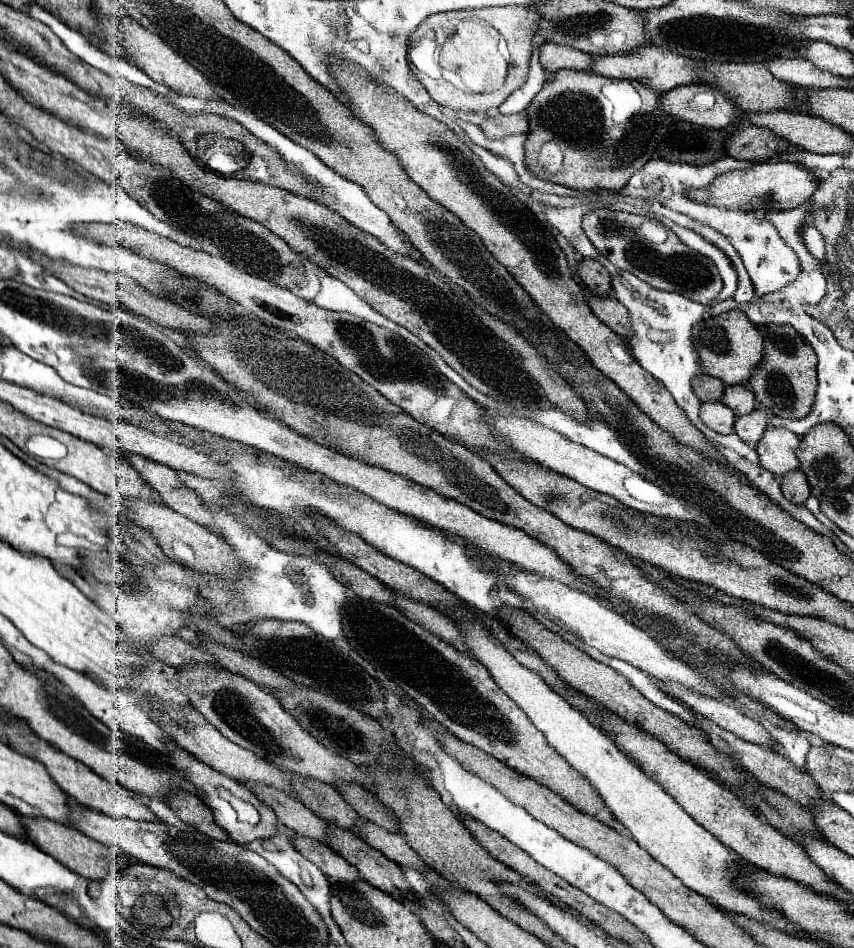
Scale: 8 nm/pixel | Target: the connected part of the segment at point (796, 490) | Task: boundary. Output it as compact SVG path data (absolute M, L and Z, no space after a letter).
M801 470L789 472L781 480L781 490L783 490L785 498L789 498L789 502L795 502L799 506L805 504L805 500L809 498L809 484L807 484L807 478Z

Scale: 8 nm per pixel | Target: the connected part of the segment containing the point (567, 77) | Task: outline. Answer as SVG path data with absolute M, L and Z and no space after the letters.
M557 70L553 78L545 82L541 92L533 98L527 108L529 132L525 140L525 166L533 172L533 142L555 142L563 150L563 168L557 174L557 184L575 190L613 190L619 192L627 180L639 170L655 152L657 142L665 136L669 126L675 122L659 108L659 92L641 86L639 82L601 78L587 70Z

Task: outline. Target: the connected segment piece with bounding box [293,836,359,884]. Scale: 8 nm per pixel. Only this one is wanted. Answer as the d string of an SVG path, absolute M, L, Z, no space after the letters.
M295 836L293 844L305 858L309 858L315 866L319 866L333 882L353 884L359 880L359 872L355 866L351 866L347 860L343 860L335 850L325 846L323 842L313 842L309 838Z

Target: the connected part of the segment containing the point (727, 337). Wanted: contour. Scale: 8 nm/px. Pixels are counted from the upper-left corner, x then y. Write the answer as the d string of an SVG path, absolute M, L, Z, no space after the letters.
M731 310L717 318L699 322L693 330L693 338L703 372L723 380L727 386L747 384L753 370L763 360L763 334L755 324L751 324L751 320L741 310Z

